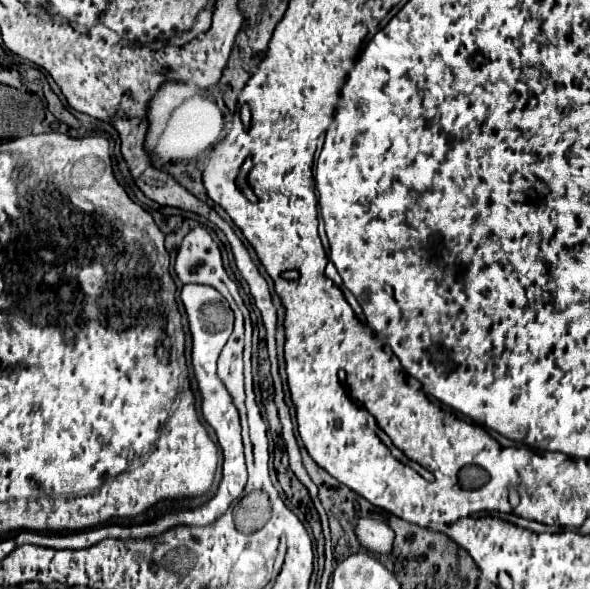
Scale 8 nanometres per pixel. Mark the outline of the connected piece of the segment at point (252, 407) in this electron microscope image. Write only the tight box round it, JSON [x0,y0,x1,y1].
[243,332,270,462]

